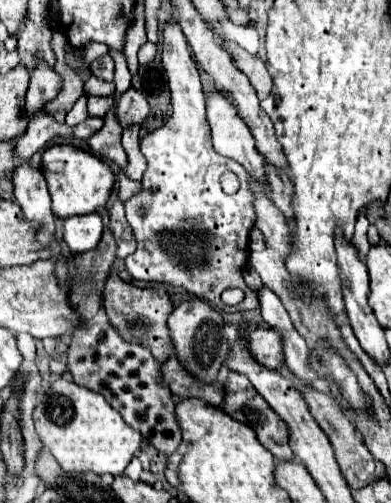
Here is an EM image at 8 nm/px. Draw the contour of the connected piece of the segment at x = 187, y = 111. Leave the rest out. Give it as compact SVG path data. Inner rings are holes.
M175 21L163 27L161 59L169 75L173 113L163 127L141 139L147 171L141 179L141 191L125 203L127 221L137 239L137 251L125 259L125 267L133 279L183 287L221 313L257 309L257 295L243 281L243 267L249 253L247 239L253 227L253 195L247 187L249 175L239 163L219 155L211 145L199 69ZM225 171L233 171L239 177L241 187L235 195L225 195L221 189L219 179ZM153 187L157 187L157 193L151 193ZM139 207L147 209L143 217L137 215ZM229 287L239 287L245 293L245 299L233 307L221 301L221 293Z

